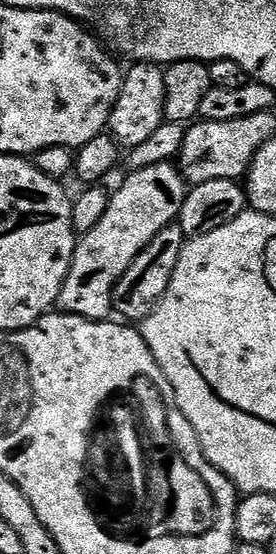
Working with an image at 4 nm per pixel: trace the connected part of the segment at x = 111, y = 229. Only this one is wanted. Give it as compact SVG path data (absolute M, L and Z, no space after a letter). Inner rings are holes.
M173 163L148 166L129 174L131 176L118 189L113 189L104 218L100 218L100 223L94 229L88 230L74 245L72 266L68 270L68 278L64 278L64 286L60 290L57 303L57 307L67 316L79 316L89 320L107 319L114 306L114 287L118 280L124 278L128 266L132 266L132 262L146 249L148 242L152 242L152 238L156 238L160 230L177 221L184 206L188 185Z

